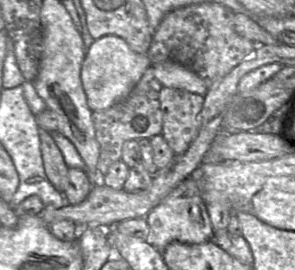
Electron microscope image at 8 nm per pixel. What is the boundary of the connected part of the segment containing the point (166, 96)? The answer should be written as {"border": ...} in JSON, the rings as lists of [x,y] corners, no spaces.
{"border":[[[162,87],[159,93],[163,116],[162,136],[175,155],[185,152],[199,129],[204,96],[184,89]]]}

